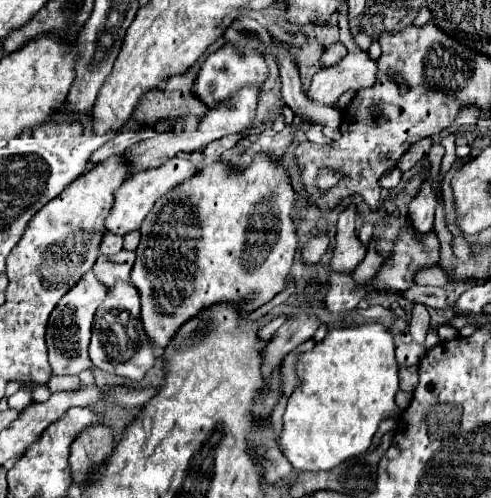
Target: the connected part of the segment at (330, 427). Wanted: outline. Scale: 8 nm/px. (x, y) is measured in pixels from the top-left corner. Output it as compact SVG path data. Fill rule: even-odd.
M366 323L344 329L332 329L316 343L316 347L298 357L300 385L288 397L284 413L284 431L280 437L280 449L284 457L298 471L322 471L332 469L352 455L362 455L370 447L378 425L388 417L398 418L400 407L396 405L396 393L400 391L398 363L396 363L394 335L382 323Z

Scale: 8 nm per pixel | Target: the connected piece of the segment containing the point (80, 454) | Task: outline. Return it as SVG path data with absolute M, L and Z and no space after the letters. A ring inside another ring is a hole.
M106 421L92 427L92 431L78 435L70 447L70 467L74 481L84 481L88 471L112 453L112 443L112 427L106 425Z

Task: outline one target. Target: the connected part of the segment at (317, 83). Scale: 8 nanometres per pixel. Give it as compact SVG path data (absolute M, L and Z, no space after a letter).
M350 45L348 55L340 63L324 67L312 77L308 95L316 103L334 105L338 95L348 89L358 91L364 87L372 87L376 83L376 75L378 75L378 61L372 59L368 51Z

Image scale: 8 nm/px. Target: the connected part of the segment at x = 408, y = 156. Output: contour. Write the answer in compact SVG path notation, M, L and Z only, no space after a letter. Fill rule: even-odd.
M426 137L426 139L414 143L414 145L404 153L404 157L398 161L398 169L400 169L400 171L408 171L408 169L412 169L422 157L428 155L430 147L432 147L432 139L430 139L430 137Z

